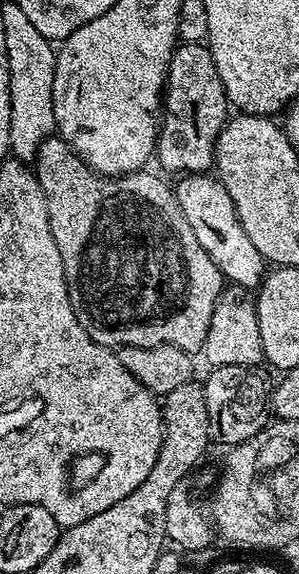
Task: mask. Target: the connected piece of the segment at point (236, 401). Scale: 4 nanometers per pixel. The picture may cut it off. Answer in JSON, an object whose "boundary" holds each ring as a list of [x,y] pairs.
{"boundary":[[[250,365],[215,367],[212,374],[202,381],[206,411],[215,432],[231,447],[258,435],[270,420],[270,385],[264,382],[259,368]]]}

